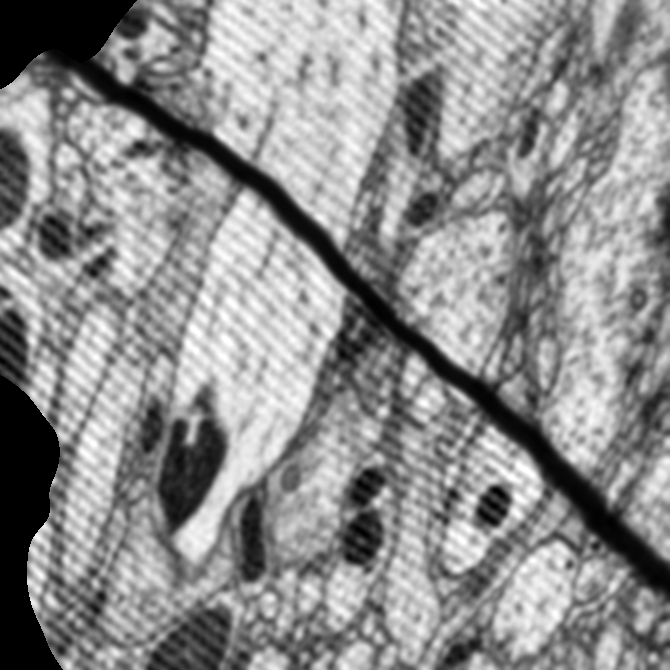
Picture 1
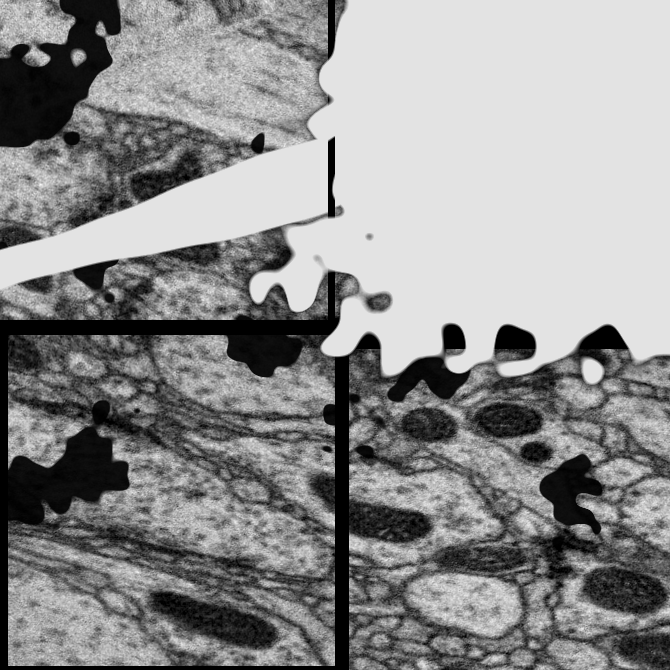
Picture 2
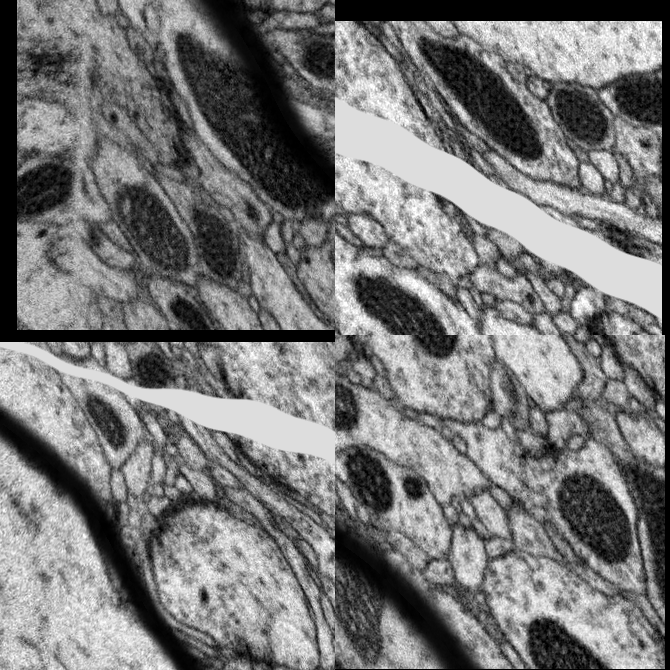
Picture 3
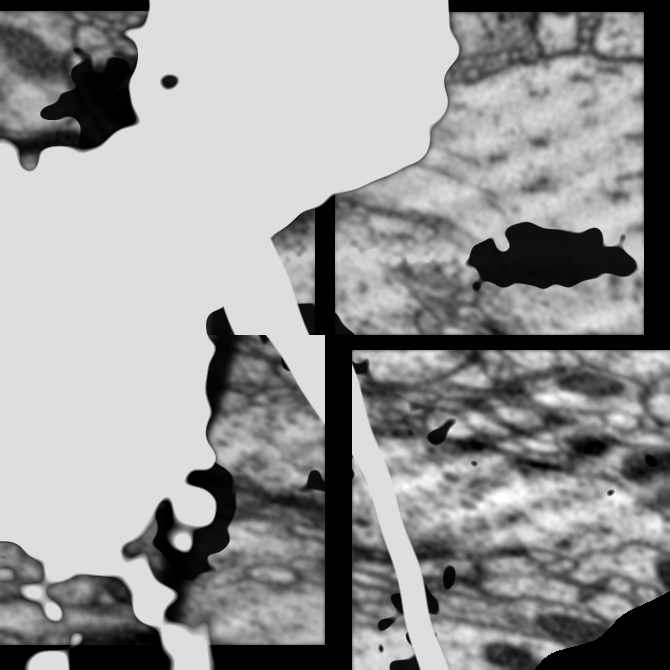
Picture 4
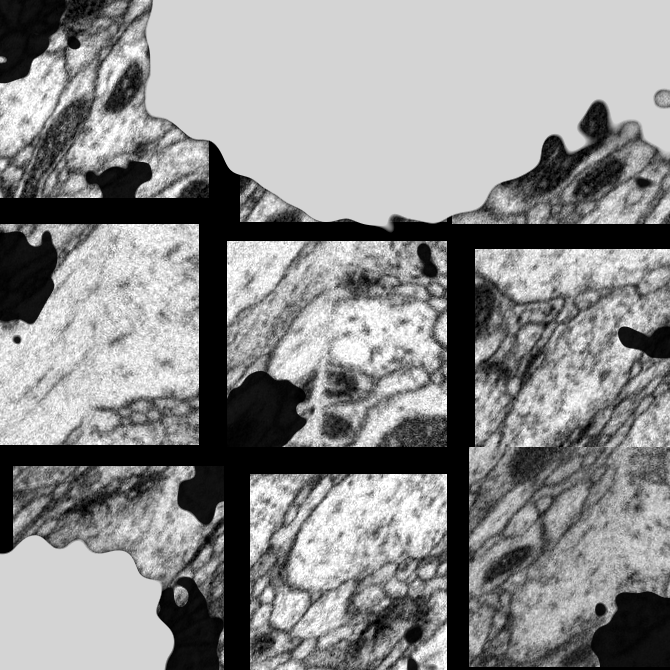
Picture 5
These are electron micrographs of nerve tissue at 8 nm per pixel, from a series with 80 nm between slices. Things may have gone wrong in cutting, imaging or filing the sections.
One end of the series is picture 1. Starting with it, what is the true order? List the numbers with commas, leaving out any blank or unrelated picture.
1, 5, 4, 2, 3

